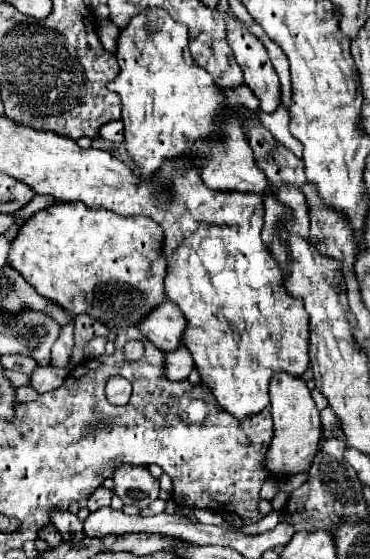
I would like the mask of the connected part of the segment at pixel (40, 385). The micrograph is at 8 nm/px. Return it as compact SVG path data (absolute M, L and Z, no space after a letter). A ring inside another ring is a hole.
M37 367L31 375L29 375L29 381L31 381L31 387L39 393L43 391L53 391L57 389L59 385L63 385L65 377L67 377L67 369L57 369L57 367Z

